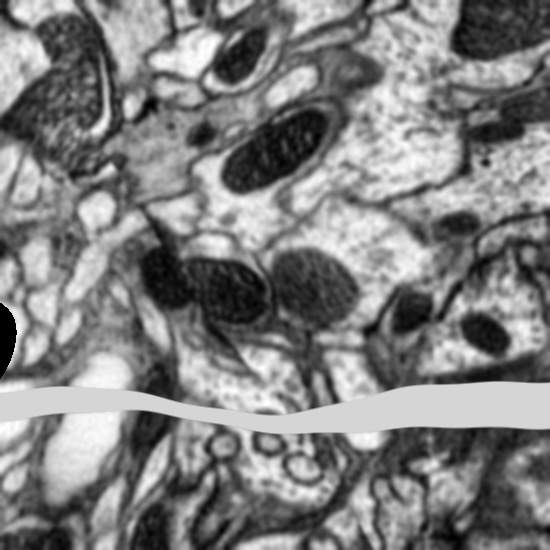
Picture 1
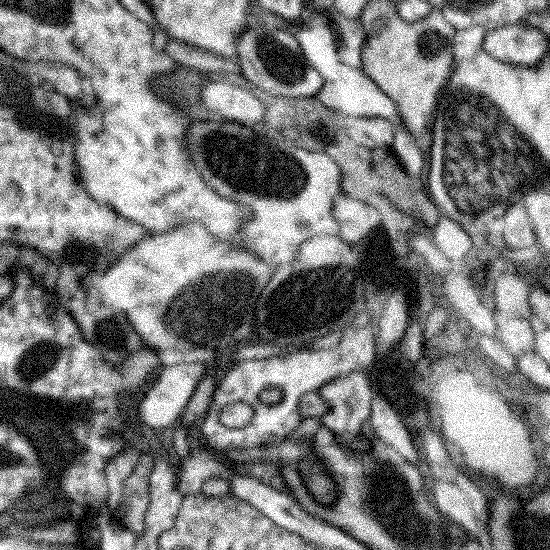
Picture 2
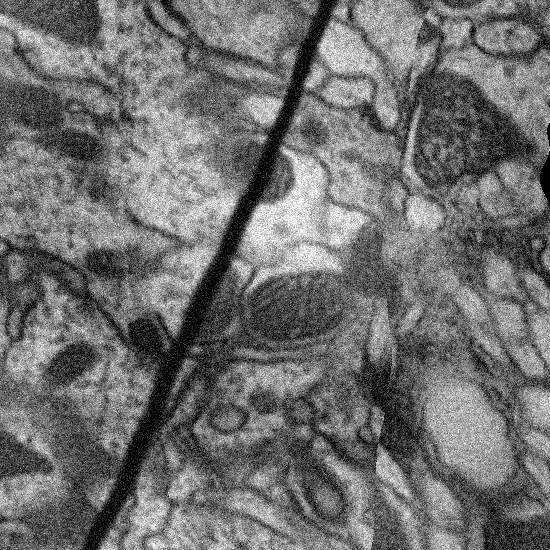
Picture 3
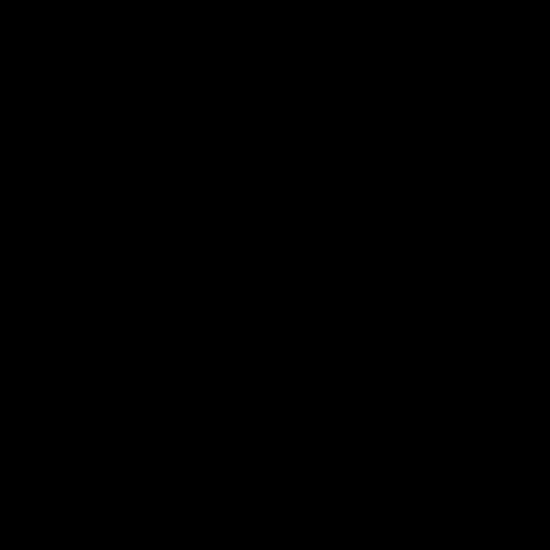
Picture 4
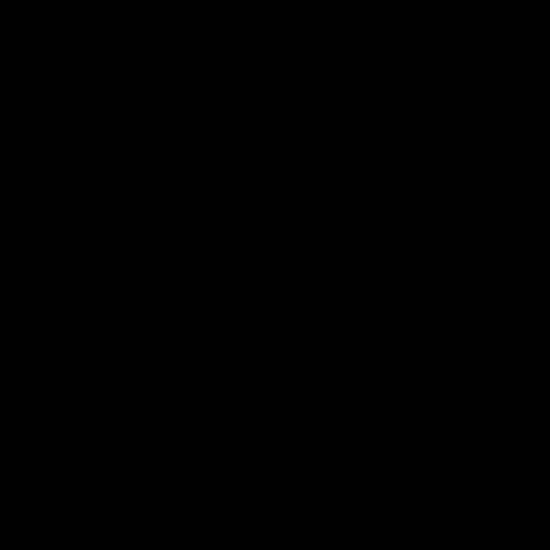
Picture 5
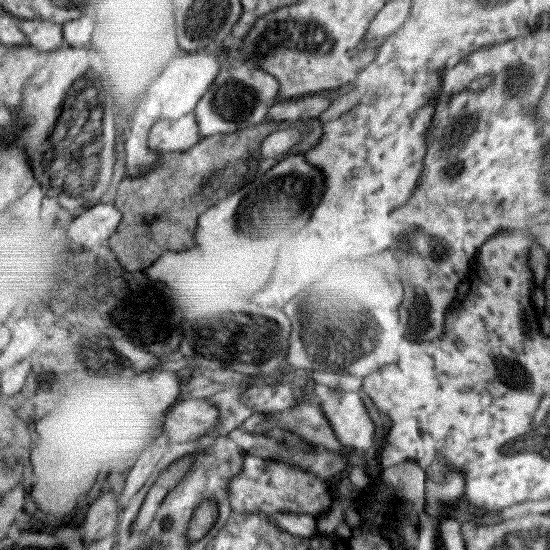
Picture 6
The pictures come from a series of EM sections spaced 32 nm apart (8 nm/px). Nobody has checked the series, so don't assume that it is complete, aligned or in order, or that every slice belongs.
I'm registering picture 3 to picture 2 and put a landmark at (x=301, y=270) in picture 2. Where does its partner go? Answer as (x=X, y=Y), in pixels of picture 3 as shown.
(x=281, y=275)

